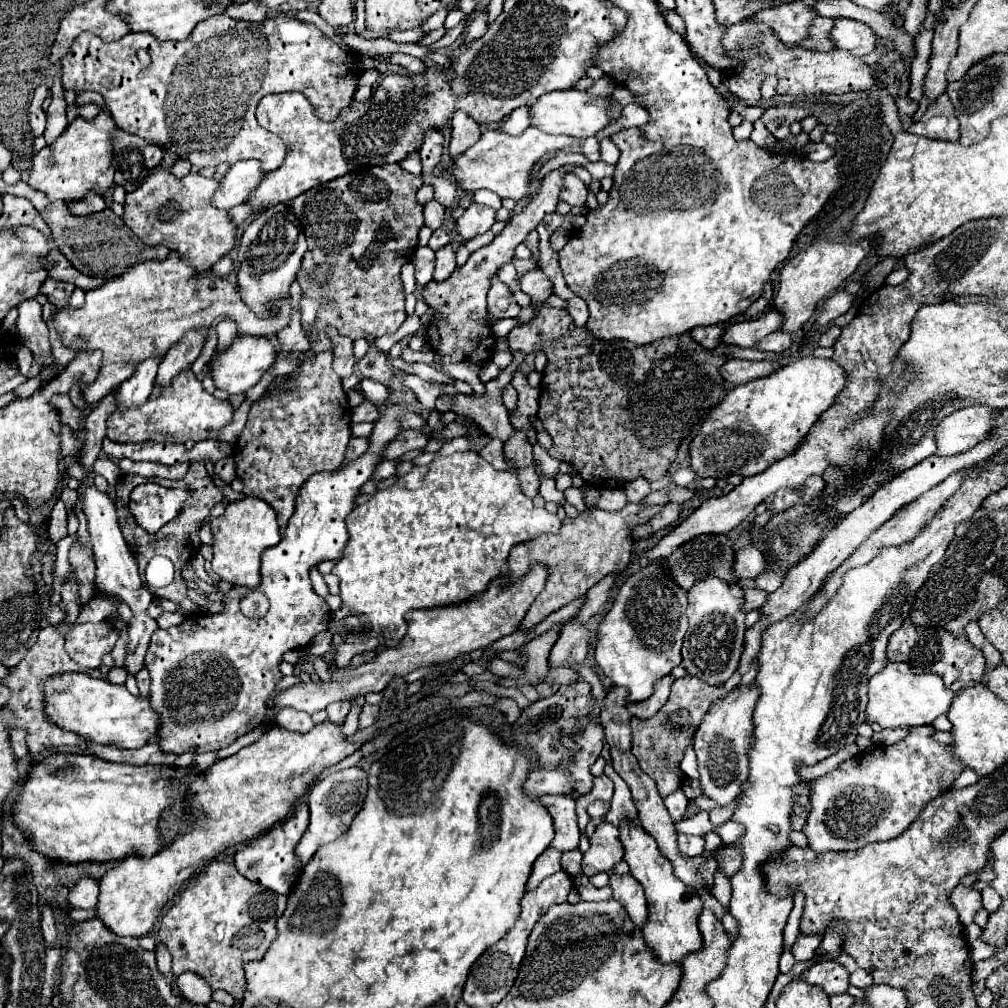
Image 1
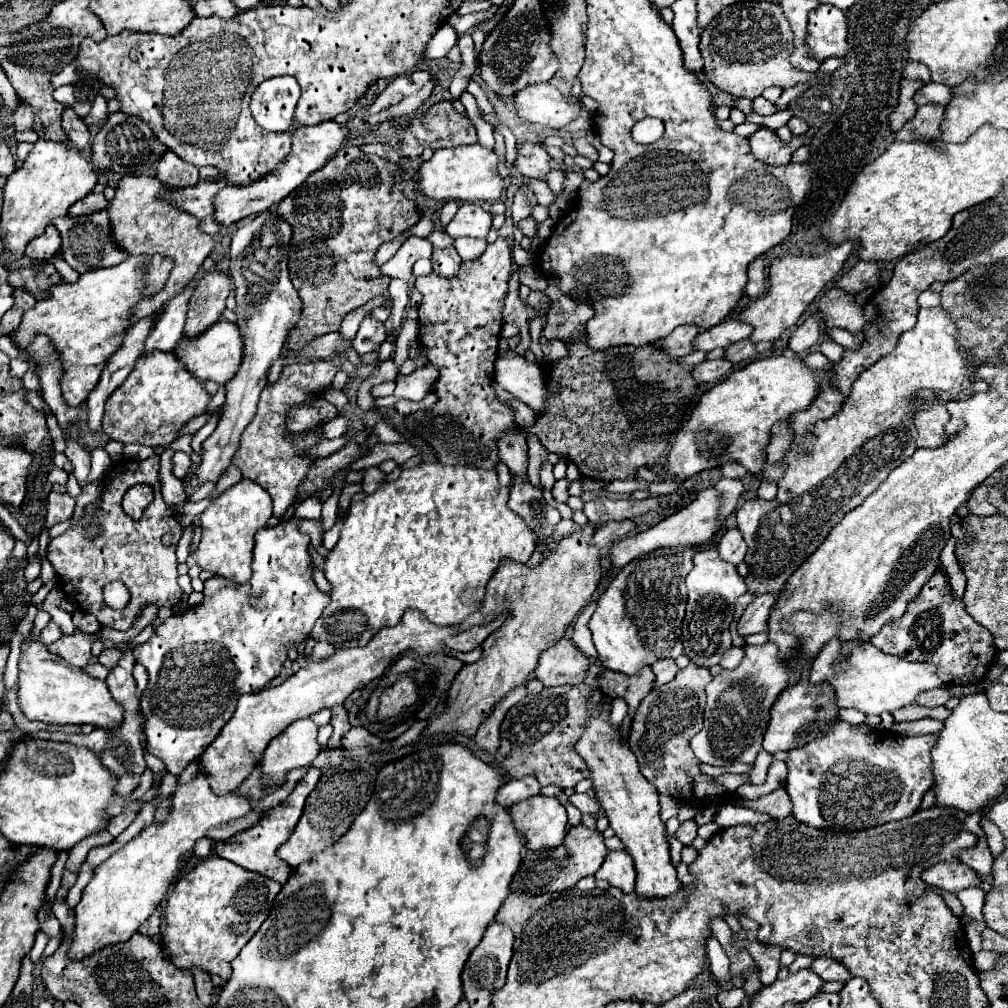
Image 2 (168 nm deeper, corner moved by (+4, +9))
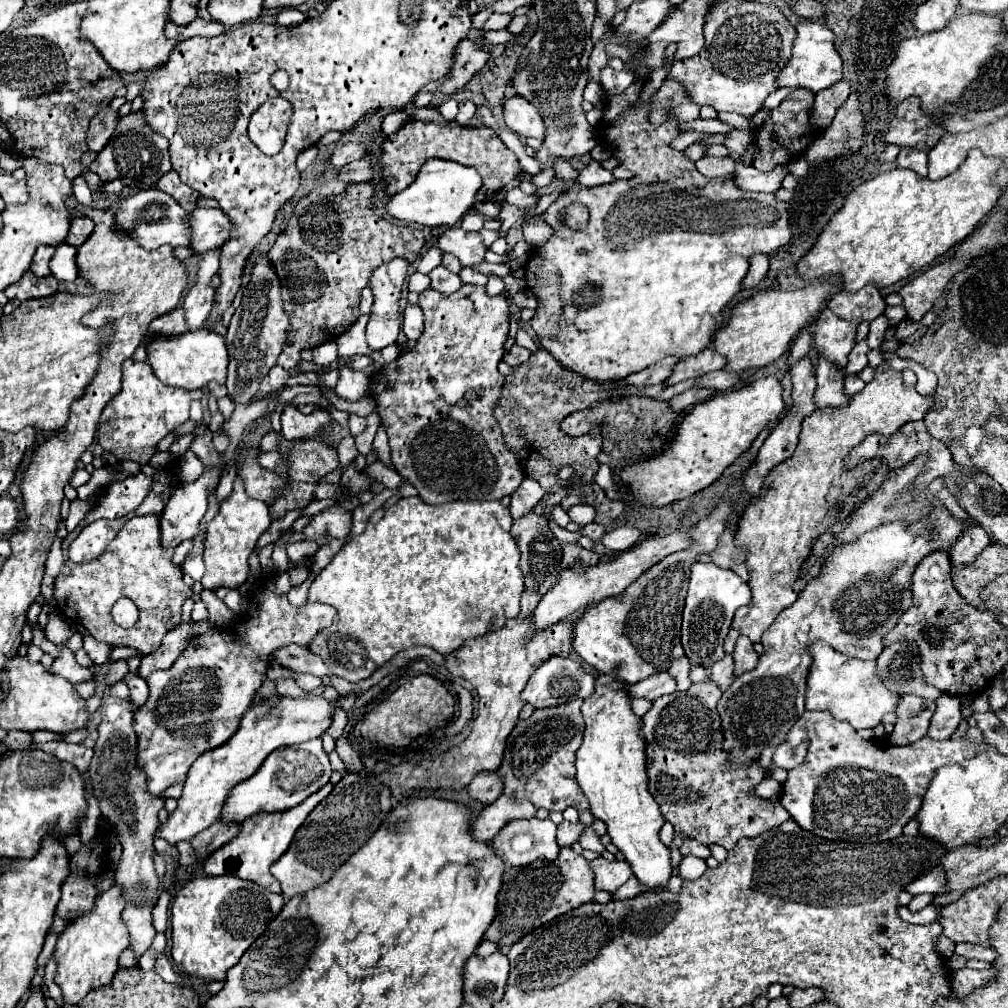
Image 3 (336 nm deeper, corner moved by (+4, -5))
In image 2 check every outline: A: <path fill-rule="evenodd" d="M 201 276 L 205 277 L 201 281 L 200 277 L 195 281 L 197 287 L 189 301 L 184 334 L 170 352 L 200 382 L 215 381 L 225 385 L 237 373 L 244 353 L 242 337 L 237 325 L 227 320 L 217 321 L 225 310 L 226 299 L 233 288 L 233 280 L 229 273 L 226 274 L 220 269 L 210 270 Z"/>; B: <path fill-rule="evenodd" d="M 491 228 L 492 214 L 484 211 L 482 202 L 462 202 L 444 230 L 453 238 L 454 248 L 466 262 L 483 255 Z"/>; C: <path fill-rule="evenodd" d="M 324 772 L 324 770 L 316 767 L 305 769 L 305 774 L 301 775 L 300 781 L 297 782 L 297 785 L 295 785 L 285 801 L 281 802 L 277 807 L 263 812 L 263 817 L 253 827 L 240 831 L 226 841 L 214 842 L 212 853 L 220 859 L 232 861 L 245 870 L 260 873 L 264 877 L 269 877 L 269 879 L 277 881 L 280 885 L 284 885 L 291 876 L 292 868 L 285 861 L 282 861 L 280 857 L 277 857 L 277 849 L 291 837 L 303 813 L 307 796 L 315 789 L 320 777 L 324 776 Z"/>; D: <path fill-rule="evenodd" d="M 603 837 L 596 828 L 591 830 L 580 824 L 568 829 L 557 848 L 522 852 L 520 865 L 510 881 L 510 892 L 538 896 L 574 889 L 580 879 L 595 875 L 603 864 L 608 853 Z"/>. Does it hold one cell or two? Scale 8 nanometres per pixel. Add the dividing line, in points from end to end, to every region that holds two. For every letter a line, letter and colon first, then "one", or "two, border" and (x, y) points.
A: two, border (217, 321), (199, 334), (193, 336), (183, 334)
B: two, border (454, 240), (458, 237), (473, 237), (485, 240)
C: one
D: one

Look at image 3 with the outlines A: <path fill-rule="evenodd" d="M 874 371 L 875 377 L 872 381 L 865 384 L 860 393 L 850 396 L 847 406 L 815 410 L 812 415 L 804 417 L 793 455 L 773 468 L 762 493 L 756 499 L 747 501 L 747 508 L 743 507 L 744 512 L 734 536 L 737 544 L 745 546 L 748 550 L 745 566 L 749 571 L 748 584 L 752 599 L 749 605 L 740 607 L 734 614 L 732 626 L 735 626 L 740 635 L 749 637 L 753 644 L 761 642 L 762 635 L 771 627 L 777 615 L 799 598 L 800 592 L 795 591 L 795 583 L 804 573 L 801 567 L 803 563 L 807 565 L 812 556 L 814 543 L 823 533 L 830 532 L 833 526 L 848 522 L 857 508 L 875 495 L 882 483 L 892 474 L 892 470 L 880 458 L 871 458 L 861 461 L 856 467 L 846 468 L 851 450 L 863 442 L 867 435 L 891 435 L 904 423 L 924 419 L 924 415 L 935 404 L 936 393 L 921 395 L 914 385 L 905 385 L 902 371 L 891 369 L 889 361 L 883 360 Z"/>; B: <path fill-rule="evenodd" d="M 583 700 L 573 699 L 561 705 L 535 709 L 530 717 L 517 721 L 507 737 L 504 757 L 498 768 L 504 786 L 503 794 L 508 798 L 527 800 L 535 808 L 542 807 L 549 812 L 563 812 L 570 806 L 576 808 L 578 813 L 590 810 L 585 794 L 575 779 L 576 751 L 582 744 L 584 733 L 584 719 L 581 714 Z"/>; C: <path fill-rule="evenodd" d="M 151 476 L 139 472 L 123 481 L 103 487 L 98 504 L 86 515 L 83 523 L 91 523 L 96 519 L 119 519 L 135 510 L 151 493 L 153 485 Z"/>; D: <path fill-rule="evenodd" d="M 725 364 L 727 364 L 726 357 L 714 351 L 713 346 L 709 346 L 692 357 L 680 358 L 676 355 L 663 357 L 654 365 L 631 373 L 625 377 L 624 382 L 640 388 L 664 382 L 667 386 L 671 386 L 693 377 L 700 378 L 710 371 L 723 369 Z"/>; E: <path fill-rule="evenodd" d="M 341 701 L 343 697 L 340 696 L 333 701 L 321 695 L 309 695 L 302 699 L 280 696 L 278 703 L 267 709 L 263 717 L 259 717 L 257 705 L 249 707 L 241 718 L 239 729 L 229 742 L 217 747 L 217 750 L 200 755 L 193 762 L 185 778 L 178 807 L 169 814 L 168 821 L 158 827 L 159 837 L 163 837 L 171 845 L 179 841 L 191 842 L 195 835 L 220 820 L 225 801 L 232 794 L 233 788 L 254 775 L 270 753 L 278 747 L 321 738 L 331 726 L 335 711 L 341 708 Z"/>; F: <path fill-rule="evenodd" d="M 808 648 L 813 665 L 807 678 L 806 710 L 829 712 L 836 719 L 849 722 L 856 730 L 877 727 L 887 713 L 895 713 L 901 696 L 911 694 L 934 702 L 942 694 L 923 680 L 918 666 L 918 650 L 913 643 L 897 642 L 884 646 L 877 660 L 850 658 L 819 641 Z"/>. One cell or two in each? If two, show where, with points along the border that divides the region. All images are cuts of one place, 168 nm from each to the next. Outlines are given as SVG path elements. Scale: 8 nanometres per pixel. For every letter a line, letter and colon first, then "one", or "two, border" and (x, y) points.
A: one
B: one
C: one
D: two, border (680, 358), (674, 365), (668, 378), (664, 381)
E: one
F: two, border (876, 660), (876, 672), (884, 684), (902, 695)

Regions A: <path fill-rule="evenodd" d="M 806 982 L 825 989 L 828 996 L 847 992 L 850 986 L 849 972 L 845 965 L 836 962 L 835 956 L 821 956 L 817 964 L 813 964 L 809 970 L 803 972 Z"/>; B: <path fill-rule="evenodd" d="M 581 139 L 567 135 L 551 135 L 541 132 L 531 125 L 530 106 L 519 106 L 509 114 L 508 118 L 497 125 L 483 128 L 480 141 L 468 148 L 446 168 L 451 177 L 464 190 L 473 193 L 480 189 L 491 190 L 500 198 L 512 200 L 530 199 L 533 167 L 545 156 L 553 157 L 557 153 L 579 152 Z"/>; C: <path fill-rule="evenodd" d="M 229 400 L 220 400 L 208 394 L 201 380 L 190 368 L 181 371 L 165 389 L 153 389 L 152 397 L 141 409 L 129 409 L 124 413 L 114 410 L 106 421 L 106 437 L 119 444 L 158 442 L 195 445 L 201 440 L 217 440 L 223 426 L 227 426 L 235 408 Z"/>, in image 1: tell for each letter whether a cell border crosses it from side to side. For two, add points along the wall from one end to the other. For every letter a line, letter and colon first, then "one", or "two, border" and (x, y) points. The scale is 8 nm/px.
A: one
B: two, border (495, 125), (511, 134), (518, 134), (530, 125)
C: one

